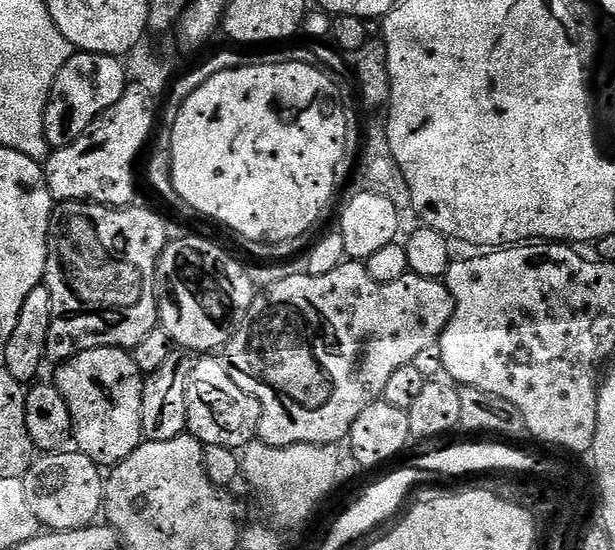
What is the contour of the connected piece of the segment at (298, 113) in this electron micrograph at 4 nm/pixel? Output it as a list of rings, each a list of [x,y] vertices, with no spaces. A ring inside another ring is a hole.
[[[289,62],[287,64],[270,64],[269,66],[253,66],[252,64],[246,64],[243,68],[234,68],[233,70],[225,70],[221,74],[213,74],[213,78],[209,78],[209,82],[205,82],[205,86],[197,86],[197,90],[193,90],[193,94],[189,94],[189,98],[185,98],[183,104],[178,105],[177,111],[179,113],[175,116],[175,121],[171,124],[171,143],[169,143],[169,149],[171,151],[172,160],[172,182],[176,187],[176,192],[185,203],[188,203],[192,207],[195,214],[200,216],[208,216],[211,220],[216,220],[219,224],[224,224],[227,228],[232,228],[239,236],[244,236],[247,240],[256,240],[259,244],[283,244],[286,240],[295,240],[298,236],[303,236],[315,223],[319,220],[319,215],[326,210],[331,204],[331,199],[339,192],[339,183],[343,179],[348,179],[349,169],[353,164],[353,152],[351,156],[351,128],[347,125],[347,112],[343,109],[343,100],[339,97],[339,88],[326,76],[325,73],[319,69],[319,66],[315,64],[299,64],[298,62]]]

